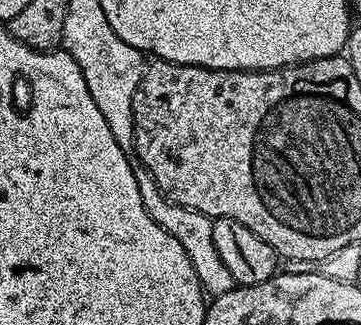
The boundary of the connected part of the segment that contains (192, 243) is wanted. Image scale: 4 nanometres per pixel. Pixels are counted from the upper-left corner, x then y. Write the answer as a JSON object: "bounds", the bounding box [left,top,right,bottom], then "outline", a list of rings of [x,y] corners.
{"bounds":[134,166,236,297],"outline":[[[135,166],[134,176],[136,177],[136,185],[140,189],[140,201],[144,205],[144,209],[148,209],[148,217],[152,217],[152,221],[156,221],[156,225],[164,228],[183,246],[183,251],[188,255],[192,269],[196,271],[196,277],[200,281],[203,292],[207,296],[213,297],[231,291],[236,284],[228,273],[228,269],[224,269],[224,261],[220,261],[216,247],[212,245],[212,220],[210,216],[187,207],[181,207],[172,202],[171,199],[167,199],[145,167]]]}

